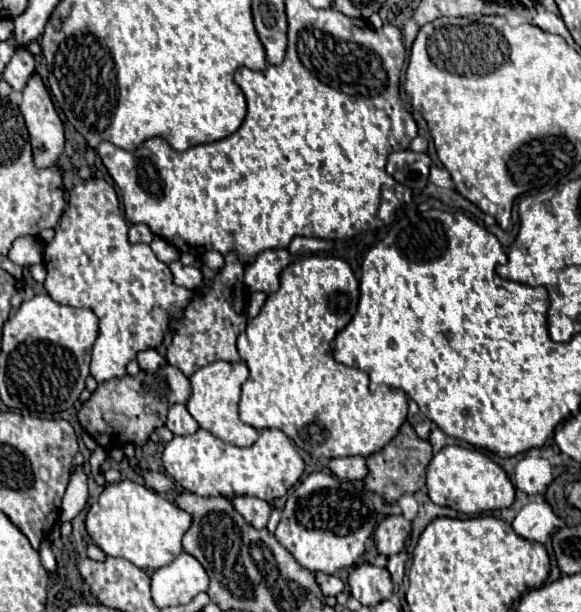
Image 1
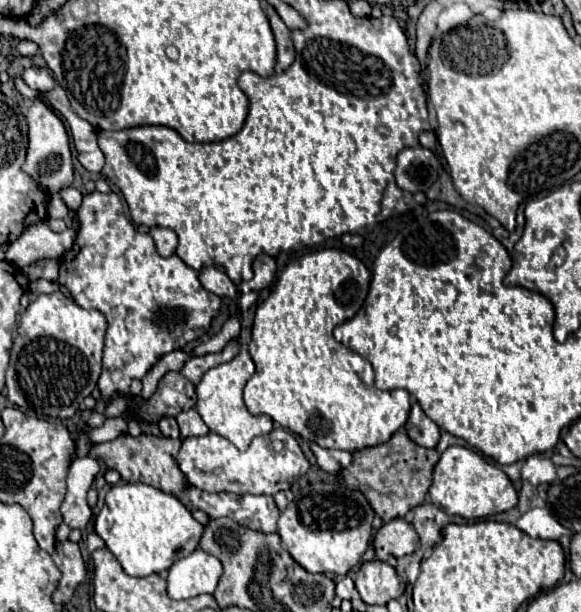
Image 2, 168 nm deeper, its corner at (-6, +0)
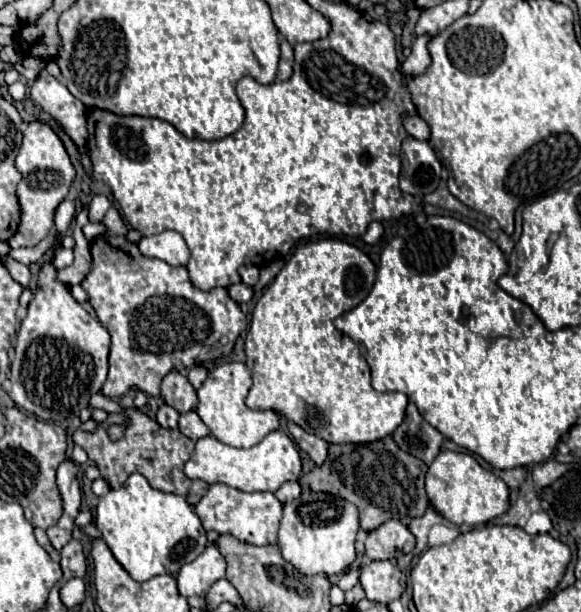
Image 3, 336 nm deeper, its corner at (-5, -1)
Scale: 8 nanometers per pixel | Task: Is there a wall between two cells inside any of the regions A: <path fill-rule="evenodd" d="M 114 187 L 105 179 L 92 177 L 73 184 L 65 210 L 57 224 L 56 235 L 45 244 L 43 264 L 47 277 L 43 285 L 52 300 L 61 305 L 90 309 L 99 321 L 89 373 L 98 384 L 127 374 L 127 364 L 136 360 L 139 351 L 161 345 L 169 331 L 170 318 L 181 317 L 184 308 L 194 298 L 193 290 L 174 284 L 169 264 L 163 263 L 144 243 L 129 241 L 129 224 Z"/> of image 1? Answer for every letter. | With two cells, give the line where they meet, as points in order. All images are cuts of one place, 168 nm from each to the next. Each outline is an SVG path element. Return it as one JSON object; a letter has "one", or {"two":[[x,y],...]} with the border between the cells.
{"A":"one"}

